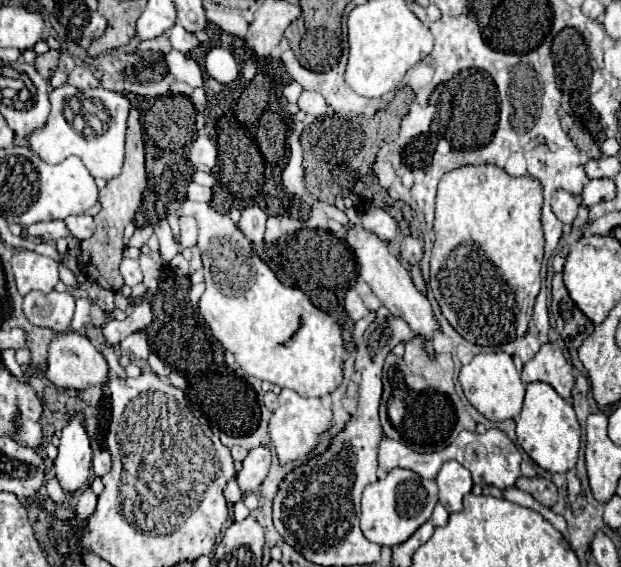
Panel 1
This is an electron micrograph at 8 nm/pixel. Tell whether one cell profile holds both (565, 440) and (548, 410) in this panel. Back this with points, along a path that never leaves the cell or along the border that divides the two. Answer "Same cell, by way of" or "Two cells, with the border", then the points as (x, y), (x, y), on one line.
Same cell, by way of (553, 428)

